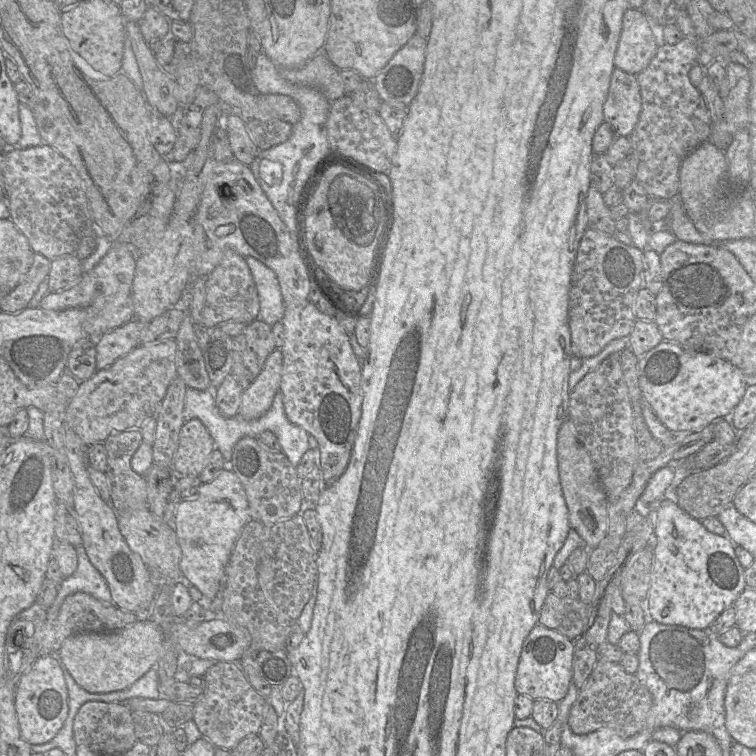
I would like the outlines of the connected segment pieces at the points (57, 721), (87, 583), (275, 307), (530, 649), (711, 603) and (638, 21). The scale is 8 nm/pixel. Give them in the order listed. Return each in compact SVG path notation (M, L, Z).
M58 653L39 657L20 678L14 704L21 736L28 744L45 744L57 735L68 715L68 690Z
M83 545L75 548L78 559L77 569L71 576L64 578L59 585L53 604L46 610L48 621L55 620L64 599L76 592L85 592L104 603L112 603L109 587L90 562Z
M248 256L245 257L245 260L252 273L258 293L260 305L258 319L272 326L281 321L285 312L277 275L271 268L254 257Z
M535 625L522 645L515 675L515 689L518 694L533 700L560 702L572 683L574 640L556 630Z
M663 498L654 510L653 567L646 611L651 620L665 625L706 629L726 608L734 605L746 587L744 570L728 536L708 531L683 511L675 499Z
M628 8L622 18L614 66L637 75L649 65L657 48L653 22L641 9Z

